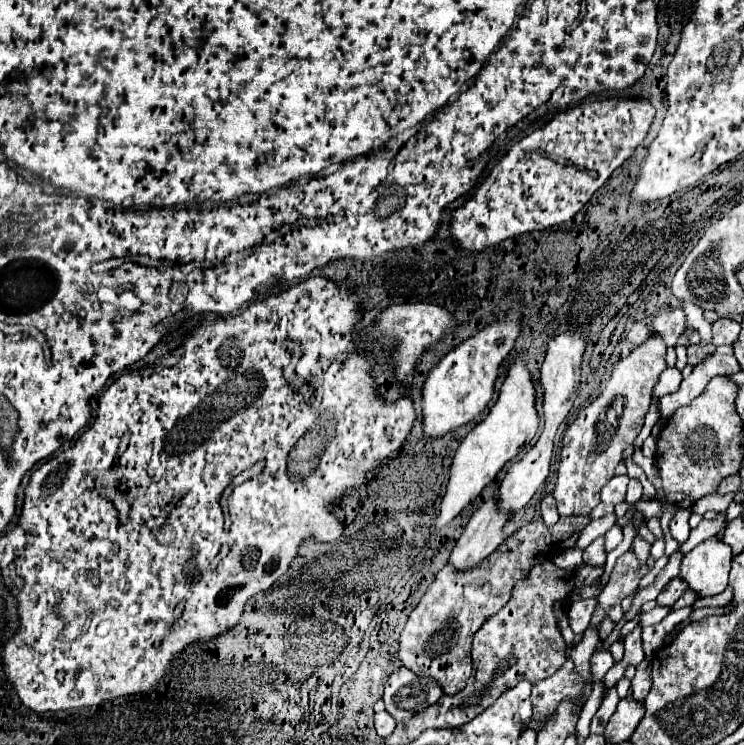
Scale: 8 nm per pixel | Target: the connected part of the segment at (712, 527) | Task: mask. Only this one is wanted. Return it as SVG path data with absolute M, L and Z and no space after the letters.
M725 512L717 514L713 520L701 520L701 524L695 530L691 530L689 540L681 546L681 552L687 554L691 548L701 544L705 538L711 538L711 536L719 534L723 528L725 528Z

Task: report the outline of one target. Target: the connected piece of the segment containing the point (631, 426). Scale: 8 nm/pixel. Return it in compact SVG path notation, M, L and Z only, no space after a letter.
M649 338L649 342L619 360L605 390L593 402L589 402L579 418L567 428L563 436L557 484L553 490L561 516L587 516L601 502L601 488L615 474L615 466L623 460L623 450L631 446L643 426L653 388L659 380L659 374L667 368L665 352L667 346L661 338Z

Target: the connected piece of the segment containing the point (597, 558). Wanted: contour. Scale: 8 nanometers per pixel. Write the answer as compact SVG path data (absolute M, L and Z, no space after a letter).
M603 536L601 538L595 538L585 550L583 550L583 562L589 564L589 566L603 566L605 564L605 556L607 552L603 550L605 542L603 542Z

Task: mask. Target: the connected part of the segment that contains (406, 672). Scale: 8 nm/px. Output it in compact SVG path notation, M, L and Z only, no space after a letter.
M401 666L389 676L385 684L383 702L387 712L397 722L401 722L425 710L427 706L435 704L441 696L443 696L443 690L433 678L417 676L409 668Z

